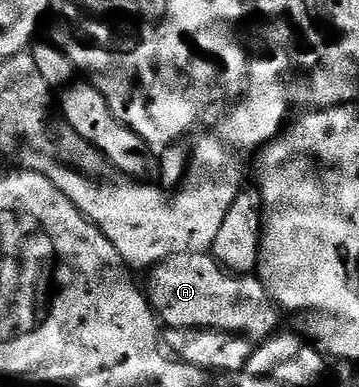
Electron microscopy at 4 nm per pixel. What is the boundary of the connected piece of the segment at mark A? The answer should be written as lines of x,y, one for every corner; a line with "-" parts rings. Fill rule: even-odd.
210,253
169,256
150,267
147,276
147,300
164,327
172,330
227,330
252,340
270,338
280,329
281,311
258,277
230,274

